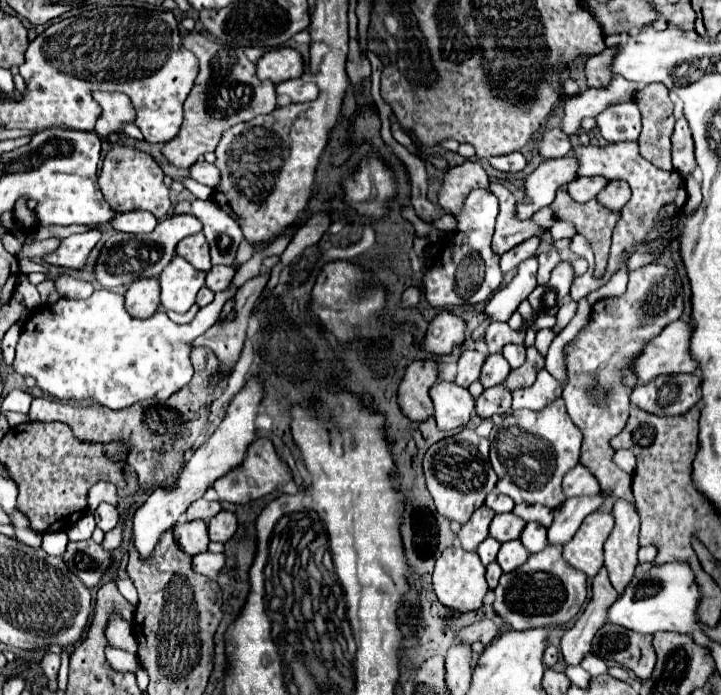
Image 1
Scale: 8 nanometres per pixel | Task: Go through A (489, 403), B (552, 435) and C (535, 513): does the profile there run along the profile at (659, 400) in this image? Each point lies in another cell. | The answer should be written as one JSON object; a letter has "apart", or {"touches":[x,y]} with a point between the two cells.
{"A":"apart","B":"apart","C":"apart"}

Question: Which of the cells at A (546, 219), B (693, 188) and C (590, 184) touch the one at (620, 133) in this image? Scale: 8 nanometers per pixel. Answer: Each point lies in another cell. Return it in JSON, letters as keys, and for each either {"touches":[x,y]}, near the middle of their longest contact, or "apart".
{"A":"apart","B":"apart","C":"apart"}

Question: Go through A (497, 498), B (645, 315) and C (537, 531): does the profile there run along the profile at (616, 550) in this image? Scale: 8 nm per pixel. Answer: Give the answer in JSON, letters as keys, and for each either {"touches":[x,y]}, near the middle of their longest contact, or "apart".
{"A":"apart","B":{"touches":[626,500]},"C":"apart"}

